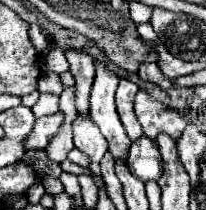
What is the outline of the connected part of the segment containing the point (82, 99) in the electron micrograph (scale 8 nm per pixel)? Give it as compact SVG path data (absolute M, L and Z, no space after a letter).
M70 48L65 51L65 56L69 63L69 70L76 78L76 108L78 112L88 112L88 96L90 96L90 86L94 78L94 64L92 58L78 48Z

